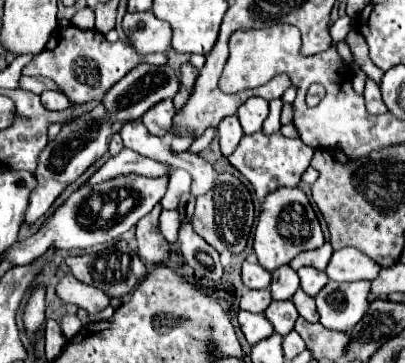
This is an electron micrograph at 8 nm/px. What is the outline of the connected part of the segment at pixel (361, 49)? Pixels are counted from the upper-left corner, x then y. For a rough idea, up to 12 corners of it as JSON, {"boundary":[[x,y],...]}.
{"boundary":[[362,34],[346,36],[356,62],[378,84],[384,72],[368,58]]}

